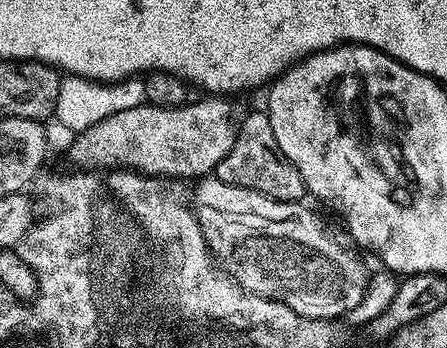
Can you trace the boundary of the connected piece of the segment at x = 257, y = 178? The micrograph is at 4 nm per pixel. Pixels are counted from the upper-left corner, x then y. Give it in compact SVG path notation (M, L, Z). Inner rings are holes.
M264 109L240 119L235 144L231 144L231 152L227 152L227 156L223 156L217 165L215 176L227 184L251 188L280 202L301 202L307 194L303 176L299 176L299 168L295 168L295 164L283 156L283 148L279 148L279 140L275 140L275 131L271 128L271 120Z

